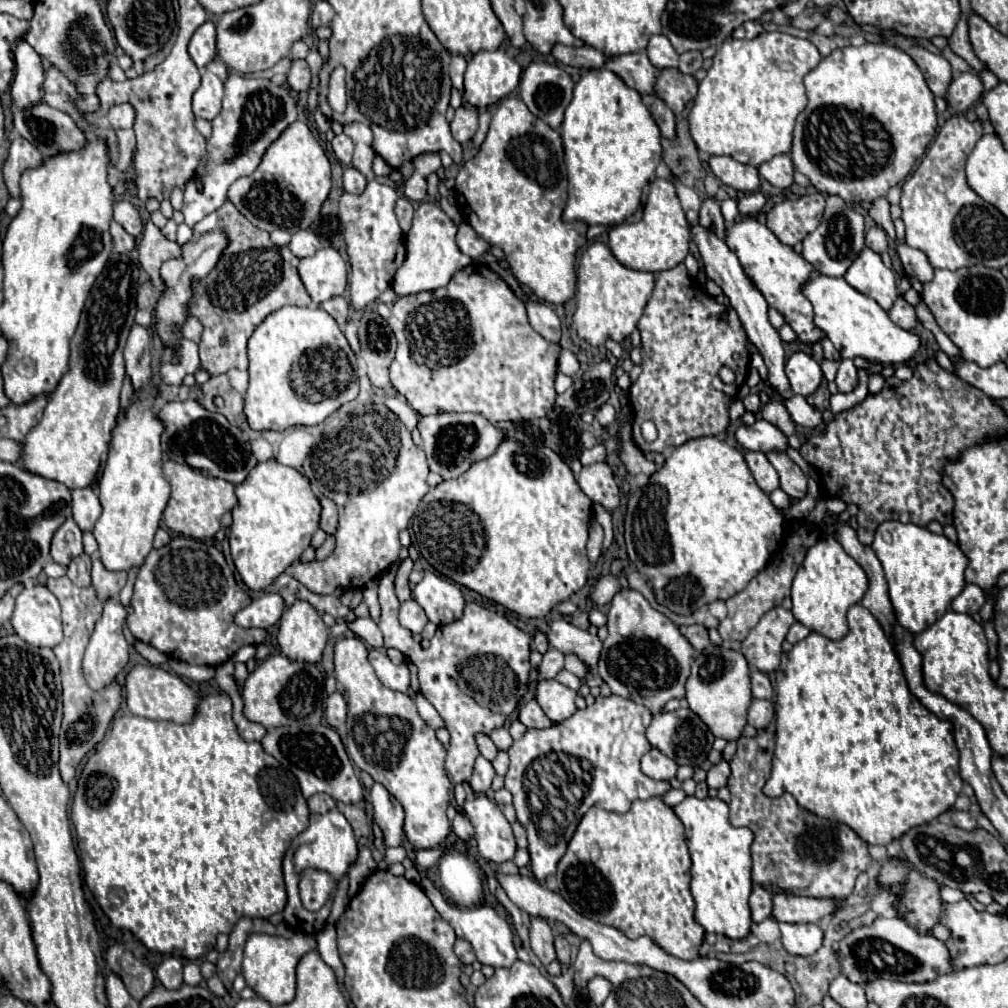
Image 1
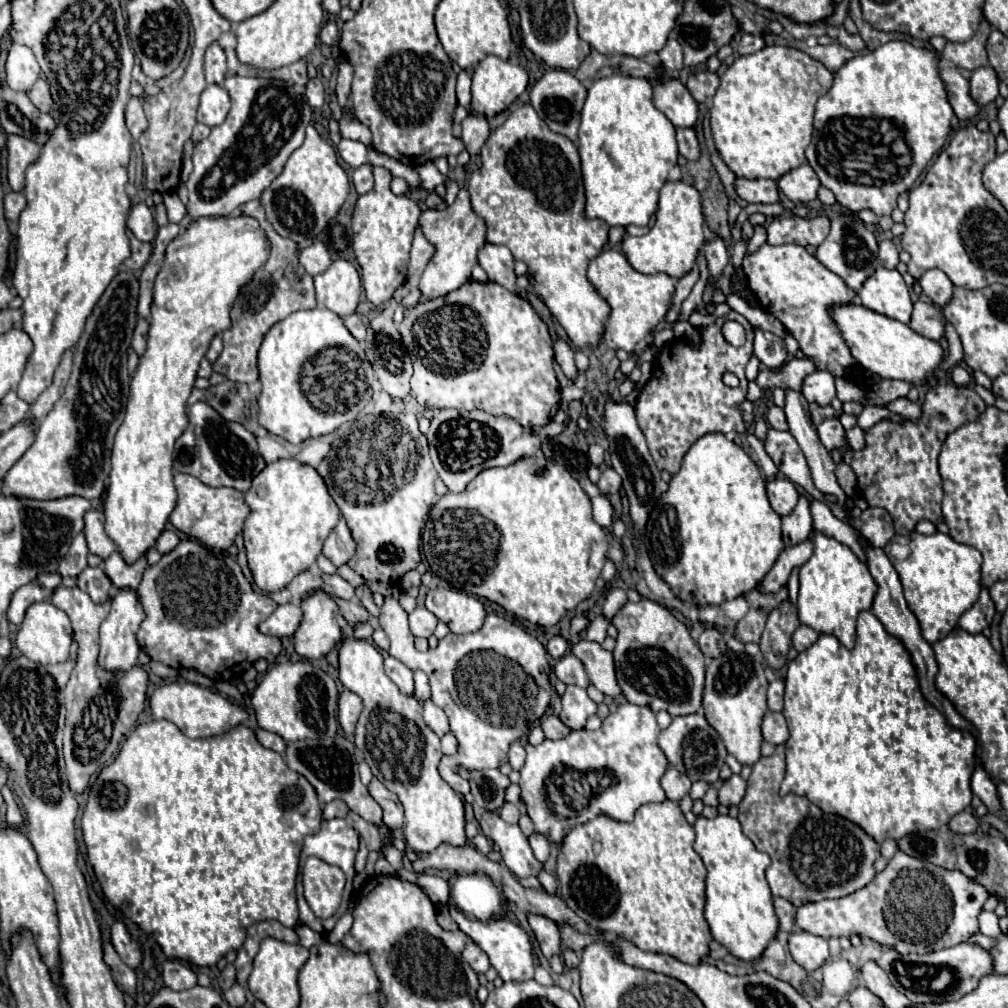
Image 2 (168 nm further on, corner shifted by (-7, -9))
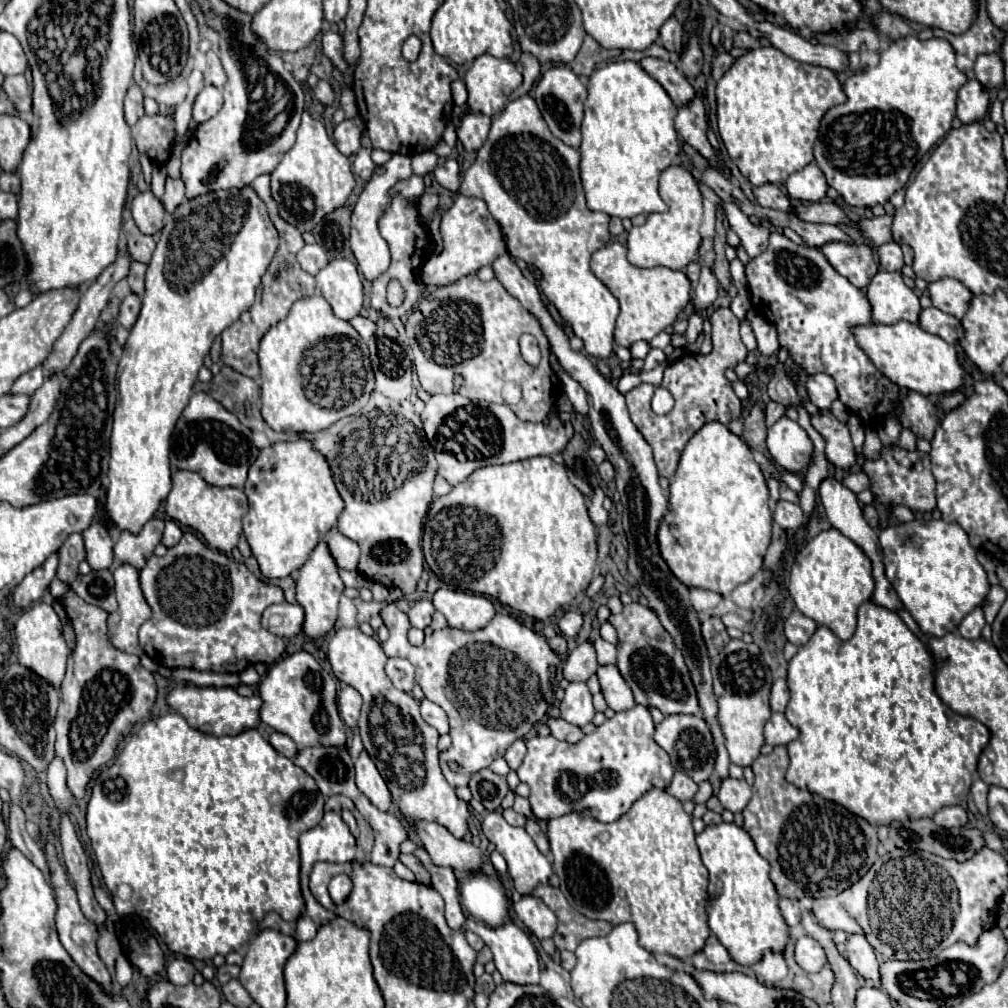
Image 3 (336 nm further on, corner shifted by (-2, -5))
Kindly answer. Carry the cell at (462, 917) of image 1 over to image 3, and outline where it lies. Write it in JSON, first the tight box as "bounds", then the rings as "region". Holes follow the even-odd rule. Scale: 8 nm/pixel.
{"bounds":[465,918,541,984],"region":[[[467,918],[465,922],[465,930],[475,932],[477,936],[481,936],[481,940],[491,948],[493,952],[493,962],[497,966],[497,970],[501,972],[505,982],[513,982],[513,984],[539,984],[539,974],[541,974],[541,966],[539,966],[539,956],[537,950],[531,942],[531,938],[513,922],[505,922],[499,928],[491,928],[479,920]]]}

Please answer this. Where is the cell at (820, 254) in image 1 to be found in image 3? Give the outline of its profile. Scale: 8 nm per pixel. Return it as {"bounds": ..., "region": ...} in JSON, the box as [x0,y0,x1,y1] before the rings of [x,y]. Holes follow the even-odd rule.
{"bounds":[821,242,879,290],"region":[[[829,242],[821,248],[829,264],[845,276],[851,284],[865,290],[871,278],[877,274],[879,264],[873,260],[873,250],[867,244],[845,244]]]}

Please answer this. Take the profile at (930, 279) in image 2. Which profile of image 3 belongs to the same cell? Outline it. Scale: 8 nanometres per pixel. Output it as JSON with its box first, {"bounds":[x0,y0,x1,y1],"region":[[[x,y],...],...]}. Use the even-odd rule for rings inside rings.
{"bounds":[929,278,973,320],"region":[[[943,278],[939,282],[929,284],[929,294],[935,308],[959,320],[969,310],[969,302],[973,298],[973,294],[959,280],[953,280],[953,278]]]}

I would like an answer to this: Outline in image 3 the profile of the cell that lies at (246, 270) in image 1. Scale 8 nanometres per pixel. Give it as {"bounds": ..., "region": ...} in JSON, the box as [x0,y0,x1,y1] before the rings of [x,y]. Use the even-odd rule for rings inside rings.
{"bounds":[221,174,315,382],"region":[[[263,174],[263,176],[255,178],[251,186],[253,186],[255,192],[265,200],[265,204],[267,204],[267,208],[269,208],[269,216],[271,216],[275,228],[279,230],[279,238],[281,238],[279,252],[275,254],[275,258],[271,260],[271,266],[269,266],[267,274],[263,276],[263,282],[261,282],[261,288],[259,288],[259,300],[257,300],[257,304],[255,304],[251,310],[243,312],[243,316],[241,316],[235,324],[231,324],[231,326],[221,334],[221,338],[223,338],[223,354],[221,354],[223,362],[225,362],[227,366],[235,368],[237,372],[241,372],[241,374],[245,374],[245,376],[257,380],[257,382],[259,382],[257,350],[259,350],[259,342],[261,342],[263,334],[265,334],[275,322],[279,322],[279,320],[283,320],[283,318],[287,316],[287,312],[289,312],[289,308],[291,308],[291,304],[293,304],[295,300],[299,300],[299,298],[303,298],[303,296],[311,296],[311,294],[315,292],[315,278],[313,278],[311,274],[307,274],[305,270],[301,270],[299,262],[295,260],[295,254],[305,246],[305,242],[303,242],[303,238],[301,238],[301,232],[279,216],[277,204],[275,204],[275,200],[273,200],[273,196],[271,196],[269,178],[271,178],[269,174]]]}

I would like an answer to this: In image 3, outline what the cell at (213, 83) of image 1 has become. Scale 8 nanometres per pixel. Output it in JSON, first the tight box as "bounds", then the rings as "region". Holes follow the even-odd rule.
{"bounds":[193,86,223,124],"region":[[[205,86],[197,98],[195,98],[195,104],[193,104],[193,120],[203,124],[207,120],[211,120],[223,106],[223,96],[221,96],[221,90],[215,88],[215,86]]]}

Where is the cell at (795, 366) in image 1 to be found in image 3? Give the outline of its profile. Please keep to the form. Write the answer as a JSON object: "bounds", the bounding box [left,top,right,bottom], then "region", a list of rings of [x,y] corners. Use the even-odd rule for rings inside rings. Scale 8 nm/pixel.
{"bounds":[805,374,837,410],"region":[[[815,374],[809,376],[805,382],[809,400],[819,408],[819,410],[829,410],[831,404],[837,400],[837,388],[831,376],[827,374]]]}

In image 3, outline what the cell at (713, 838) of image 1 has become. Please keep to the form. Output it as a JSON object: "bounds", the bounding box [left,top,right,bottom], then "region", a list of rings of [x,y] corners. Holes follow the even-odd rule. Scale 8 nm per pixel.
{"bounds":[697,822,789,966],"region":[[[721,822],[707,826],[697,836],[697,846],[709,870],[709,928],[741,966],[757,964],[767,950],[783,952],[789,940],[789,926],[779,912],[779,894],[769,878],[769,862],[757,852],[751,836],[735,826]]]}

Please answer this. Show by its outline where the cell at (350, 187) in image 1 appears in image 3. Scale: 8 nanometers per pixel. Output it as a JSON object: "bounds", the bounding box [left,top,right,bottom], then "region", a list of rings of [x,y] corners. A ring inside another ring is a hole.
{"bounds":[353,132,375,180],"region":[[[365,132],[361,138],[361,150],[355,154],[355,160],[353,160],[353,172],[359,174],[363,180],[369,180],[375,170],[375,164],[371,160],[371,150],[373,150],[373,146],[371,146],[367,132]]]}

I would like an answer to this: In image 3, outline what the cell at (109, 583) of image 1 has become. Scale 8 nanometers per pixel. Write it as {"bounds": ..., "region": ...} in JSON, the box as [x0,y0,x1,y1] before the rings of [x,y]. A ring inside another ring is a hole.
{"bounds":[115,518,165,568],"region":[[[151,518],[139,534],[123,530],[119,542],[115,544],[115,564],[131,564],[135,568],[143,568],[149,554],[153,554],[155,546],[161,542],[165,528],[165,520]]]}

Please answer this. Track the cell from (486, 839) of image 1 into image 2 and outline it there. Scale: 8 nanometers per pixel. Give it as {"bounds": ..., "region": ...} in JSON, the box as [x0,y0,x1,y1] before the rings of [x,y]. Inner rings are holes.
{"bounds":[480,812,542,878],"region":[[[484,812],[480,818],[482,832],[500,848],[504,864],[518,878],[536,876],[542,864],[534,858],[528,838],[520,832],[518,824],[504,822],[498,812]]]}

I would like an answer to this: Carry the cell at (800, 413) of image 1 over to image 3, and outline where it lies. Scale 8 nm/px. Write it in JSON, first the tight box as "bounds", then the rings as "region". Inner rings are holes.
{"bounds":[811,410,857,470],"region":[[[821,410],[817,416],[811,416],[811,426],[825,438],[827,460],[843,470],[849,470],[855,464],[857,454],[847,426],[841,424],[829,410]]]}

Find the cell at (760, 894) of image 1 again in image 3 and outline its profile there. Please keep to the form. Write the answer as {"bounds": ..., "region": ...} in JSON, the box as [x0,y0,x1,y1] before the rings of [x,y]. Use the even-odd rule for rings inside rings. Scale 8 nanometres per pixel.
{"bounds":[779,898,801,926],"region":[[[781,898],[781,900],[779,900],[779,908],[781,908],[781,914],[783,914],[783,918],[787,920],[787,924],[789,924],[789,926],[799,924],[799,920],[801,920],[801,908],[799,908],[799,900]]]}

